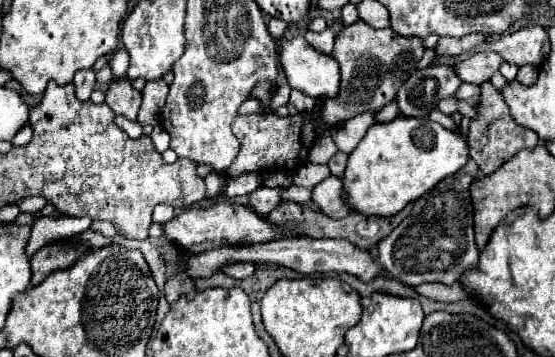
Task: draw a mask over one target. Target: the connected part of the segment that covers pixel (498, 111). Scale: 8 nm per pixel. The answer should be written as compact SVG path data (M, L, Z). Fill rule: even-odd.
M485 81L481 85L481 101L477 105L477 115L471 119L469 135L467 135L471 159L479 165L481 173L483 175L493 173L505 161L509 161L513 155L517 155L521 149L535 149L537 147L537 141L539 141L539 137L535 135L535 131L529 131L529 129L517 125L511 119L509 107L503 101L503 97L495 91L495 87L489 81Z

